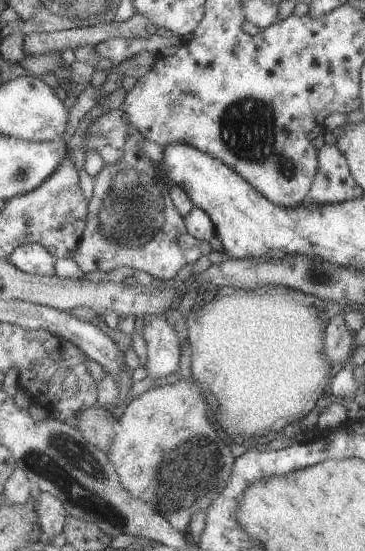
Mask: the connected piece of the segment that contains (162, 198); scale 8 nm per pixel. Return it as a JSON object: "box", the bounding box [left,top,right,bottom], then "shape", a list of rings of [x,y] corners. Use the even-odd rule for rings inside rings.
{"box":[71,124,212,282],"shape":[[[129,124],[122,158],[116,164],[104,165],[92,179],[93,193],[87,200],[85,227],[71,254],[83,276],[92,271],[110,272],[128,266],[167,282],[183,266],[212,251],[209,243],[188,234],[184,219],[170,198],[170,185],[158,164],[138,152],[143,140],[139,131]]]}

